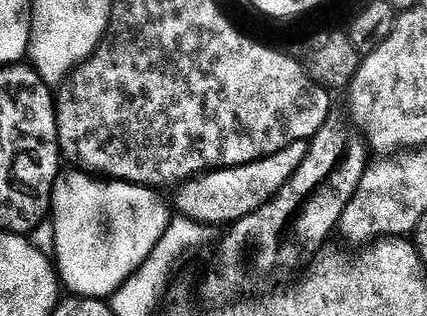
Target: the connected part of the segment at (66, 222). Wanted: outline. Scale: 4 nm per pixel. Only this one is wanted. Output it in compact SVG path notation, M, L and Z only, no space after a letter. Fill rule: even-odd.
M60 175L51 194L51 212L53 220L55 216L55 252L59 255L57 275L62 287L76 296L110 298L143 265L145 258L153 254L153 246L161 242L161 234L167 229L169 213L154 187L114 178L99 180Z

